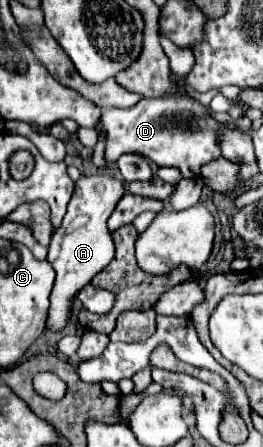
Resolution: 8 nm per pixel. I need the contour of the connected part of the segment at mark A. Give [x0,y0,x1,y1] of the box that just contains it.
[46,173,124,333]

